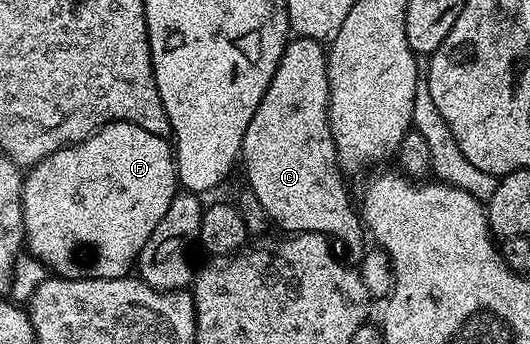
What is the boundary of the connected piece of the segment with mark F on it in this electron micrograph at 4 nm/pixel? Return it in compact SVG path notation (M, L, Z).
M107 122L99 130L87 133L81 142L75 142L62 150L52 152L44 160L25 171L22 180L22 211L24 212L25 245L30 246L29 253L41 260L47 271L64 278L124 278L135 269L144 244L148 244L148 236L156 232L156 224L160 224L160 216L168 212L168 204L172 204L175 194L179 193L180 183L176 169L176 154L171 143L163 135L153 134L131 122Z

